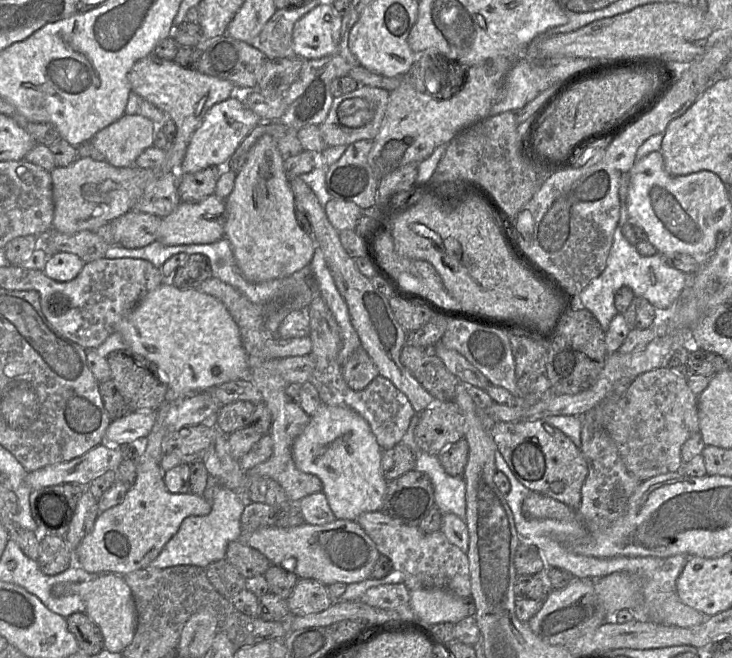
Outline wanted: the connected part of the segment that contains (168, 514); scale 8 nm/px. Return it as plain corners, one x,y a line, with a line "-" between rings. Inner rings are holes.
165,400
157,410
157,420
147,436
147,446
137,466
136,481
127,490
124,501
99,514
92,531
74,550
82,568
87,572
124,576
145,569
178,532
186,517
205,516
211,512
212,504
204,497
191,492
171,493
163,479
159,461
163,456
163,439
167,435
165,419
170,407
176,403

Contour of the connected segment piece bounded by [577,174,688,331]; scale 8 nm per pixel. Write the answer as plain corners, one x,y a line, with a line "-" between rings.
626,174
622,176
619,186
619,220
613,233
613,243
607,266
602,274
591,281
577,296
578,306
589,310
599,322
603,331
608,329
611,320
619,313
614,304
614,295
619,288
623,286
630,288
636,297
648,300
658,314
662,315
662,313
668,312
688,284
688,276
669,266
662,254
642,256
638,253
636,247
624,237
622,227
629,220
627,210
628,185
628,174

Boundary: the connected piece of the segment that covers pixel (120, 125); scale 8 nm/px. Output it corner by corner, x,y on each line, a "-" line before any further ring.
124,114
120,119
98,131
89,143
115,167
135,166
138,156
153,146
157,125
140,115

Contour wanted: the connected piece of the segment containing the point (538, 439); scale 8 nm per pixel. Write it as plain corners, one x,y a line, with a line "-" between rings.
544,420
496,421
490,431
498,451
521,484
577,511
588,469
582,452
569,437

